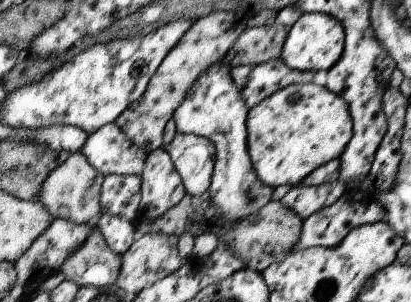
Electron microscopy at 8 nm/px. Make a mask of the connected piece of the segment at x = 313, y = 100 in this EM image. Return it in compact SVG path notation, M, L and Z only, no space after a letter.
M312 82L284 87L266 100L262 100L258 106L248 111L246 128L248 130L248 154L252 160L254 172L266 186L271 186L273 189L282 184L296 186L308 174L312 174L313 170L320 168L330 160L339 159L354 136L353 120L348 103L328 88Z

